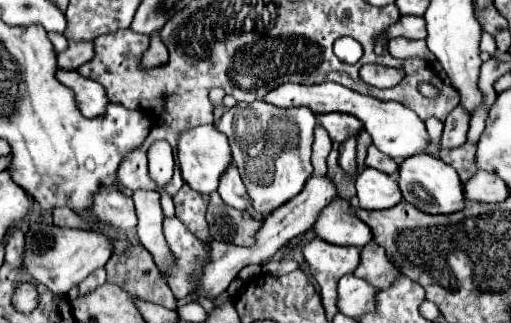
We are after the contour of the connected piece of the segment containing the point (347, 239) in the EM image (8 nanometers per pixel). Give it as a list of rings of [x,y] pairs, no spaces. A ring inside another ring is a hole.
[[[334,199],[320,217],[314,223],[314,231],[320,239],[334,243],[334,245],[354,245],[354,247],[364,247],[366,243],[372,241],[372,231],[366,223],[362,223],[348,201],[344,199]]]

